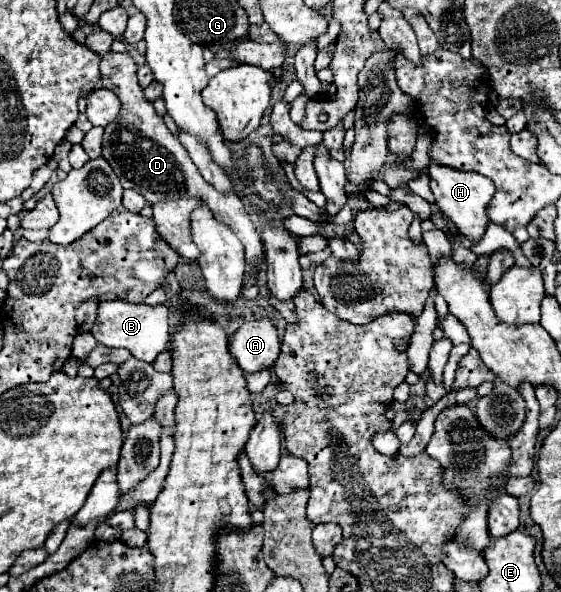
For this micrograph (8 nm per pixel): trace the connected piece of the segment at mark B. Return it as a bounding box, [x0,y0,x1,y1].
[92,300,170,362]

